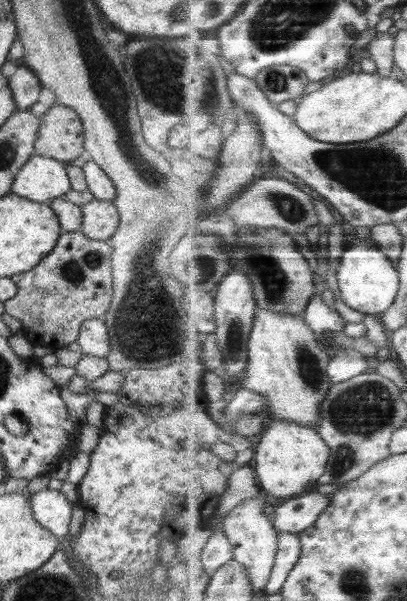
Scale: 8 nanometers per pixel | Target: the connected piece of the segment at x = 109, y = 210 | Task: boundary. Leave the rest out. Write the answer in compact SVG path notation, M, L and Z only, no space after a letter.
M94 198L81 206L83 222L80 231L88 239L107 241L116 231L119 222L117 207L108 200Z

